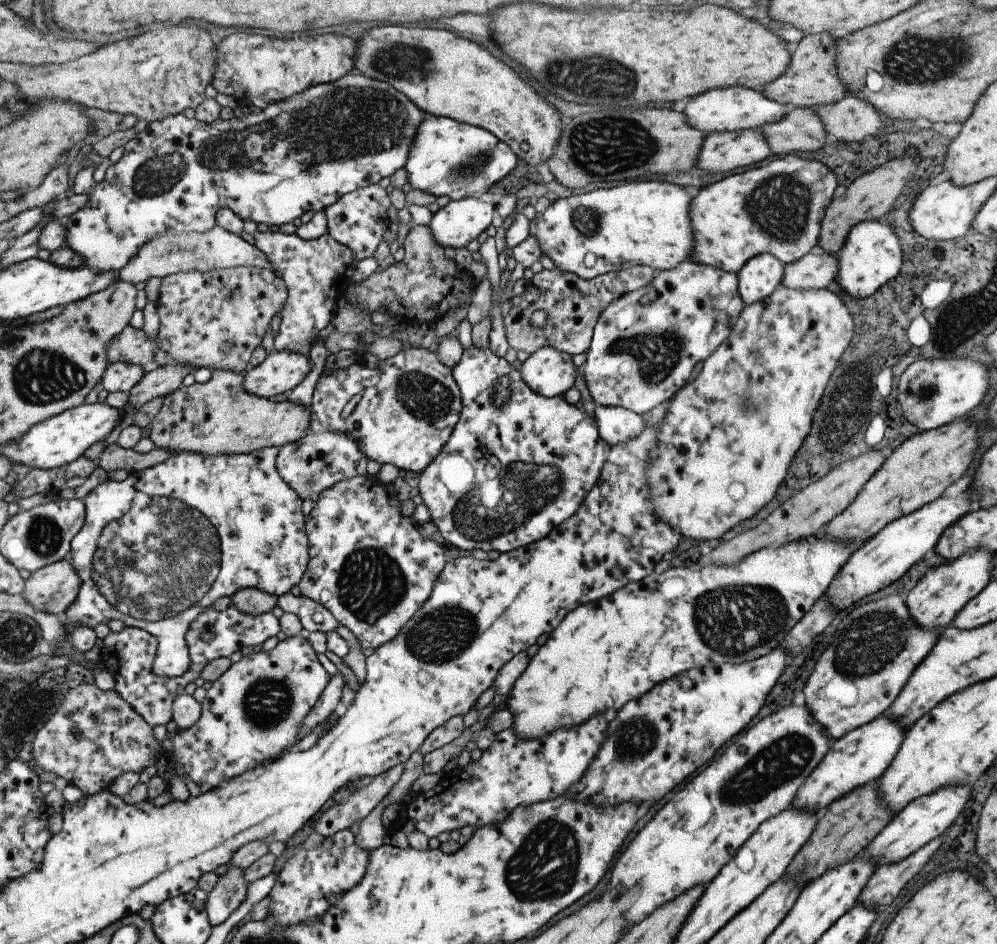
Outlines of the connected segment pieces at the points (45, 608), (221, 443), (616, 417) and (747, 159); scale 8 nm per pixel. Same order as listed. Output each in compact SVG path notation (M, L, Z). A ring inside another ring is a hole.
M65 557L59 562L44 566L32 573L25 581L22 595L26 602L34 608L34 611L40 610L40 612L62 616L76 602L80 586L82 586L82 580L78 572L72 567L70 558Z
M214 370L212 378L204 384L182 386L164 397L161 410L150 424L150 440L155 447L173 453L194 452L218 454L255 453L264 448L282 448L298 442L312 422L312 409L298 402L273 402L244 390L245 373L232 370ZM194 400L194 404L192 404ZM194 424L194 432L192 432Z
M598 405L593 419L600 437L610 446L638 438L646 426L645 416L622 407Z
M756 130L706 134L696 168L710 172L726 172L762 162L771 150L765 136Z

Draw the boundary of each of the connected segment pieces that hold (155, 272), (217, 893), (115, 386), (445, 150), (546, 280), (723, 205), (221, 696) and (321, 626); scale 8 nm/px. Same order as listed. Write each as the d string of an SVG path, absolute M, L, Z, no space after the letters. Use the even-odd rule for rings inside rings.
M213 224L208 232L184 232L175 233L171 230L164 232L162 236L156 236L148 240L144 246L140 246L138 254L130 258L128 263L119 271L119 279L123 282L136 285L140 282L147 283L152 277L164 279L178 272L197 271L206 273L218 269L230 267L253 267L260 269L274 269L268 264L268 258L258 248Z
M229 864L226 874L219 876L218 883L207 894L205 908L210 926L220 926L228 920L246 899L248 886L248 882L244 880L244 872Z
M112 362L107 366L100 383L110 392L121 391L129 393L145 376L147 368L126 362Z
M428 114L418 125L404 168L406 169L407 182L410 182L413 189L427 192L436 198L446 195L452 201L459 201L466 197L478 199L484 192L489 192L496 182L500 182L516 168L518 159L510 146L498 140L489 130L461 123L453 118Z
M554 266L552 270L544 270L540 278L528 280L524 294L514 296L501 305L502 322L506 330L506 340L510 348L522 350L532 355L536 350L545 347L556 348L559 352L567 353L570 357L583 354L591 346L594 328L600 314L614 300L624 294L638 292L652 282L656 271L650 266L632 266L611 271L592 280L585 280ZM536 310L544 310L548 320L544 328L534 328L530 318Z
M790 153L770 160L764 166L750 168L742 174L700 188L699 194L691 200L689 206L694 246L692 256L688 259L734 273L740 272L750 258L763 253L776 256L784 265L797 262L817 245L821 220L838 185L836 175L825 164Z
M300 635L281 636L281 641L274 650L244 656L240 662L232 664L206 692L196 725L179 730L171 739L174 750L168 756L173 761L176 776L182 778L182 782L186 782L186 778L195 782L205 793L224 786L232 778L253 770L256 766L281 758L297 744L300 726L322 696L330 678L330 674L318 661L310 642Z
M287 593L278 597L277 606L284 613L291 613L298 616L301 626L308 632L321 631L325 635L332 632L341 632L338 620L318 602L304 596L294 596Z

